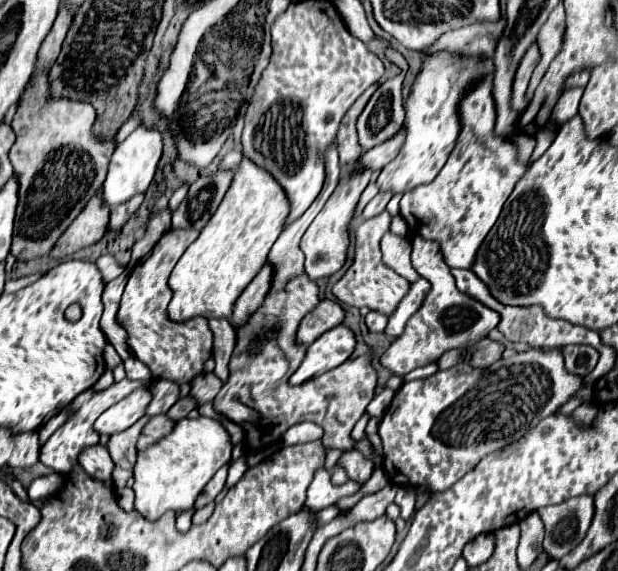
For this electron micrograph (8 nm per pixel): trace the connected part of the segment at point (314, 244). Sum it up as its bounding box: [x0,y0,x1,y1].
[299,173,371,281]

